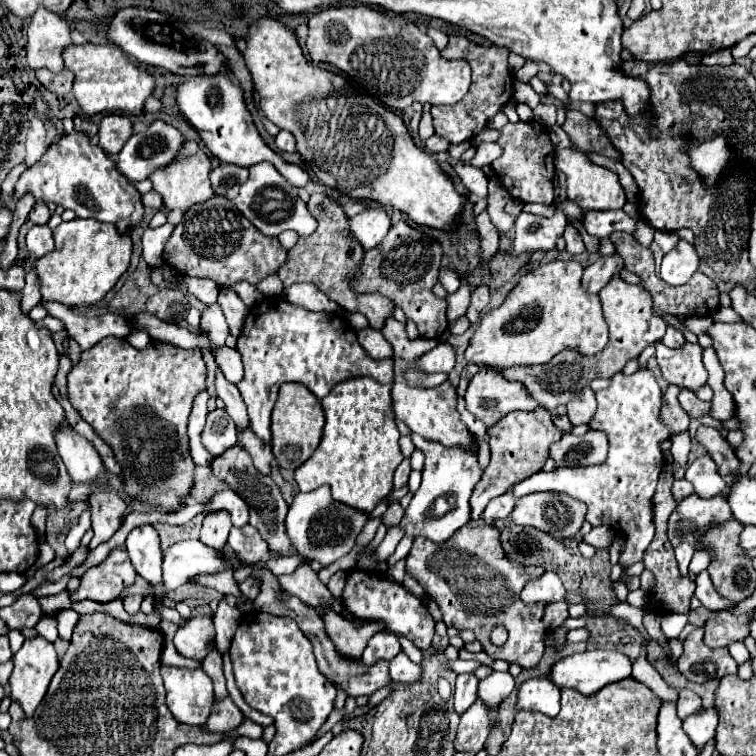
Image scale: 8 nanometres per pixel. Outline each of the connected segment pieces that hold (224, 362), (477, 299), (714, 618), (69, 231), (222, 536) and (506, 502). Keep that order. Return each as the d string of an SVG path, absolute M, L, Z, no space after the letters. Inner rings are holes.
M223 346L223 348L215 350L215 360L221 366L221 370L229 382L237 384L243 378L243 362L241 362L237 350Z
M479 286L473 290L473 296L471 296L471 306L467 310L467 318L471 324L477 324L479 322L479 316L483 312L483 308L489 304L489 288L487 286Z
M717 610L705 622L705 642L711 648L727 646L729 642L743 640L749 634L749 614L731 614L727 610Z
M75 218L71 222L61 222L53 230L53 240L55 250L33 260L43 300L61 302L69 308L97 304L129 268L131 236L119 236L115 224Z
M211 512L205 516L203 520L203 528L201 528L201 542L215 548L215 550L223 550L223 546L227 544L227 536L231 532L231 518L227 512Z
M511 494L497 496L487 504L487 508L483 512L483 518L485 520L503 520L513 512L513 508L515 508L515 498Z

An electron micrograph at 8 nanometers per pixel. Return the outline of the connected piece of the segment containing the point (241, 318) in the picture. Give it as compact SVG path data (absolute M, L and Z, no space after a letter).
M221 288L219 306L221 306L221 310L223 310L225 318L227 318L231 334L239 336L241 328L243 328L243 322L245 322L247 314L249 314L249 308L243 304L243 300L237 296L237 292L231 290L231 288Z

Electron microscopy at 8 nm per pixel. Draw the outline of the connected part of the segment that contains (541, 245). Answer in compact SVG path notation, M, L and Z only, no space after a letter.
M555 210L551 218L521 212L515 220L513 252L511 256L531 254L535 250L553 250L557 238L563 236L567 218L561 210Z

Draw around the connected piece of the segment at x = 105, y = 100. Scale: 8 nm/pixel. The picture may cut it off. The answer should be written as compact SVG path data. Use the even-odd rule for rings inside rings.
M69 44L63 50L65 68L75 74L73 94L87 116L99 112L123 112L139 116L145 98L153 92L155 80L143 68L133 64L117 46L113 44Z

